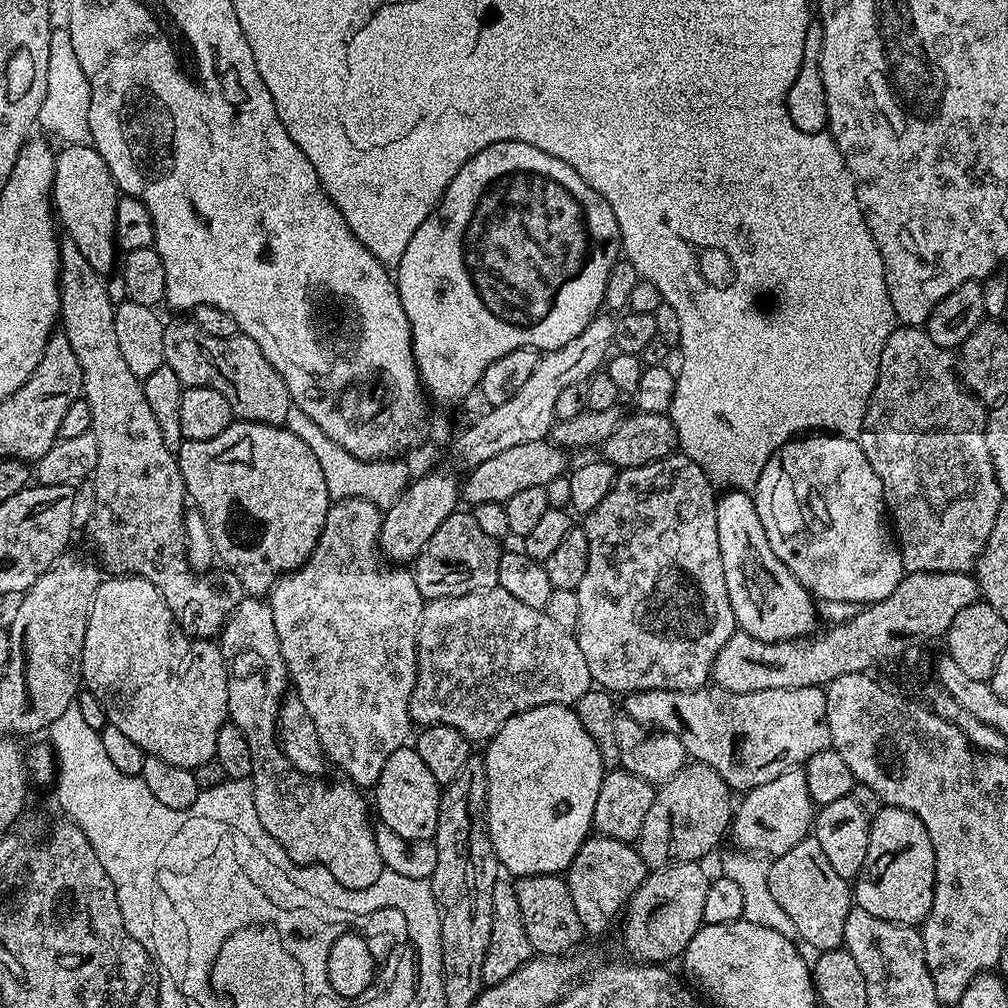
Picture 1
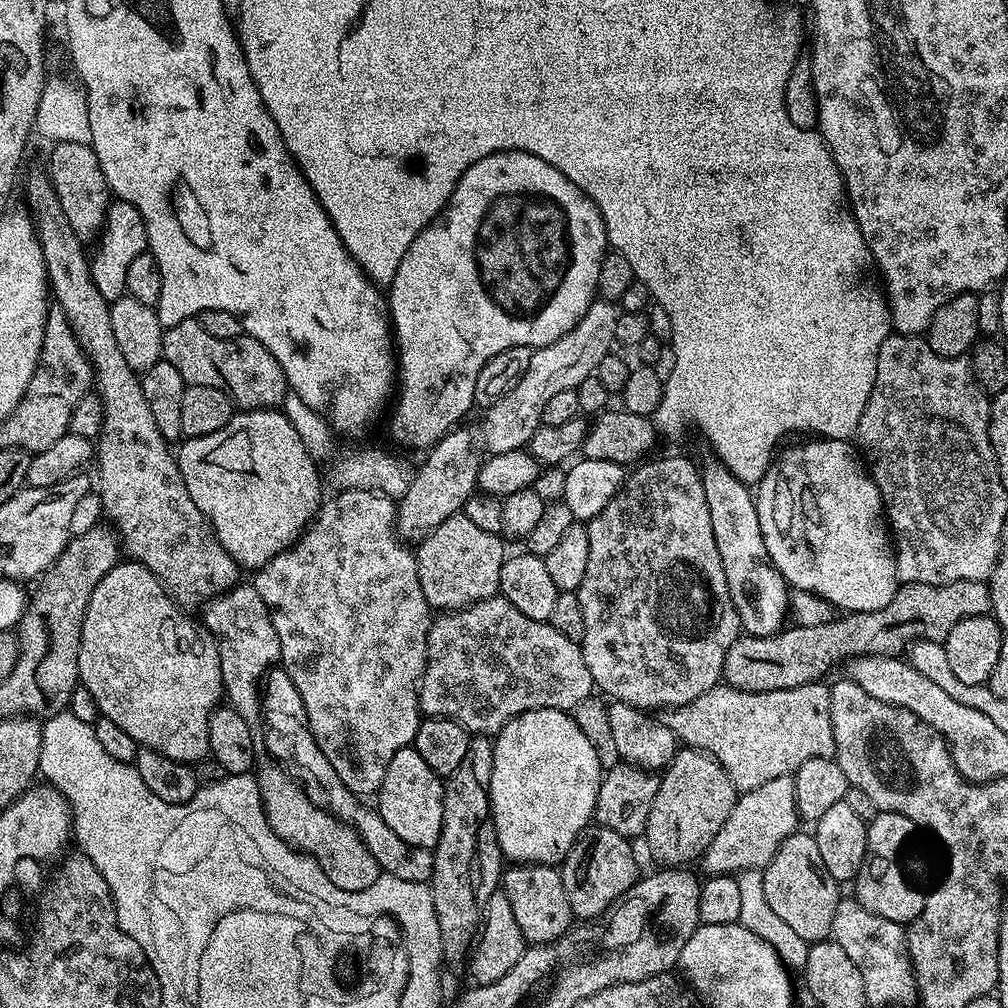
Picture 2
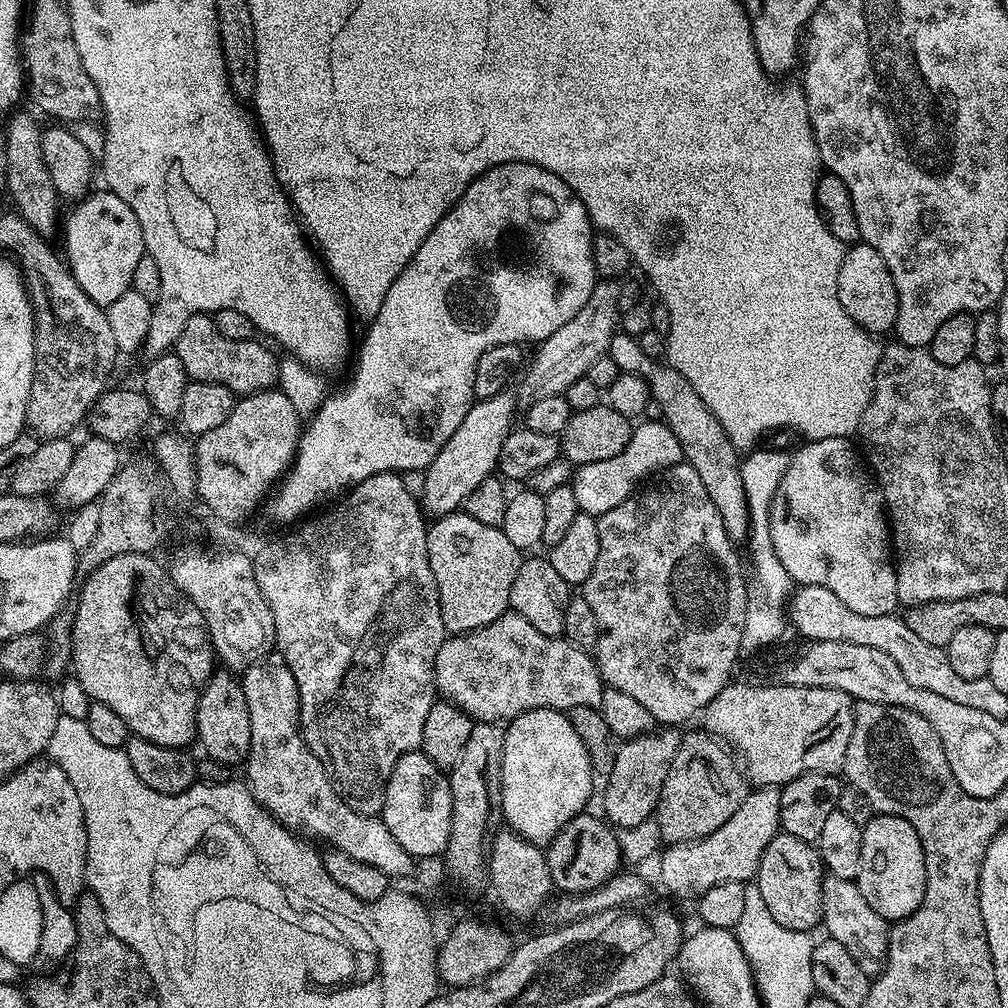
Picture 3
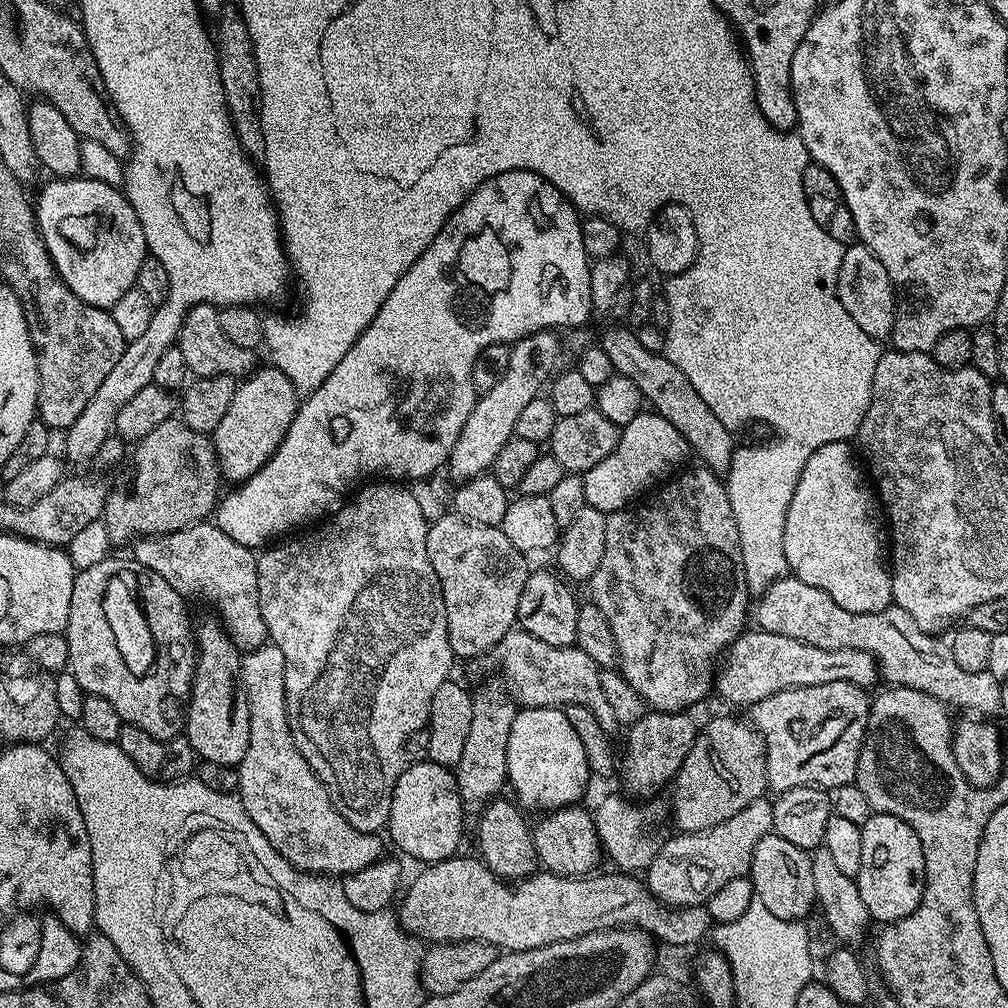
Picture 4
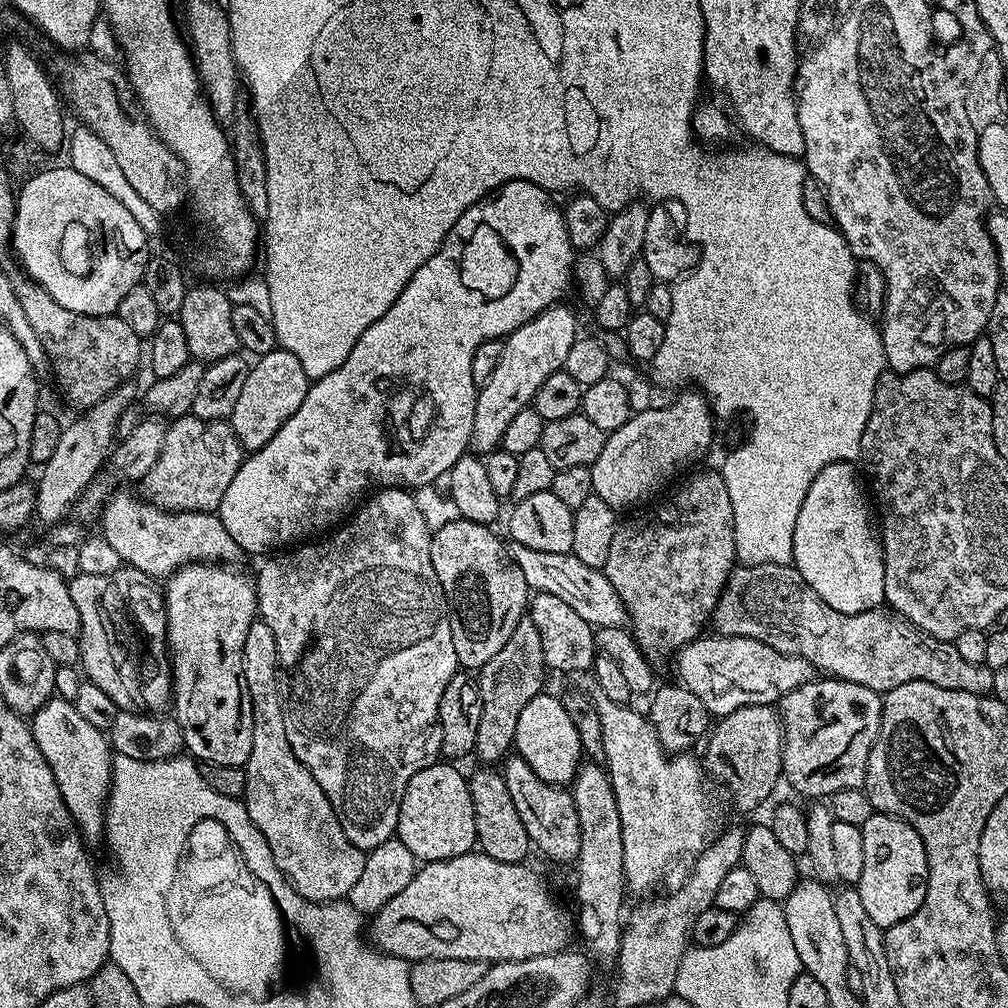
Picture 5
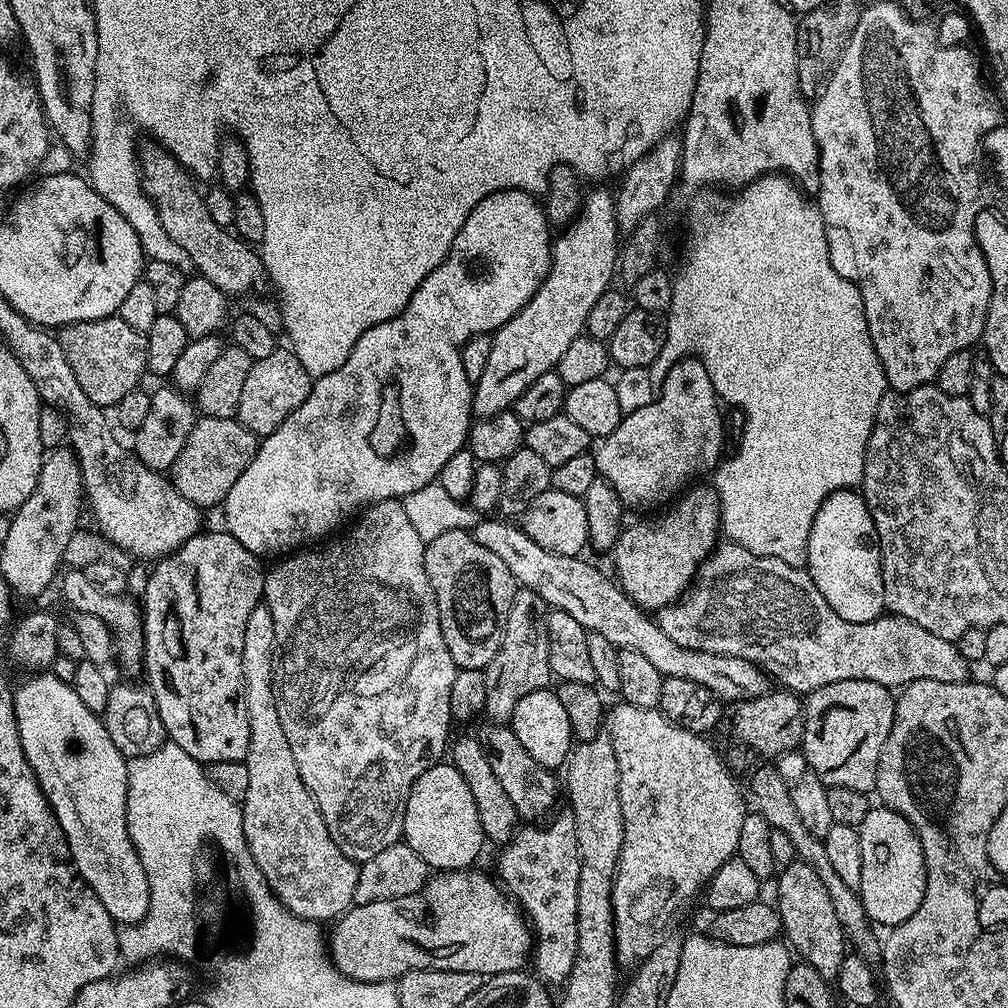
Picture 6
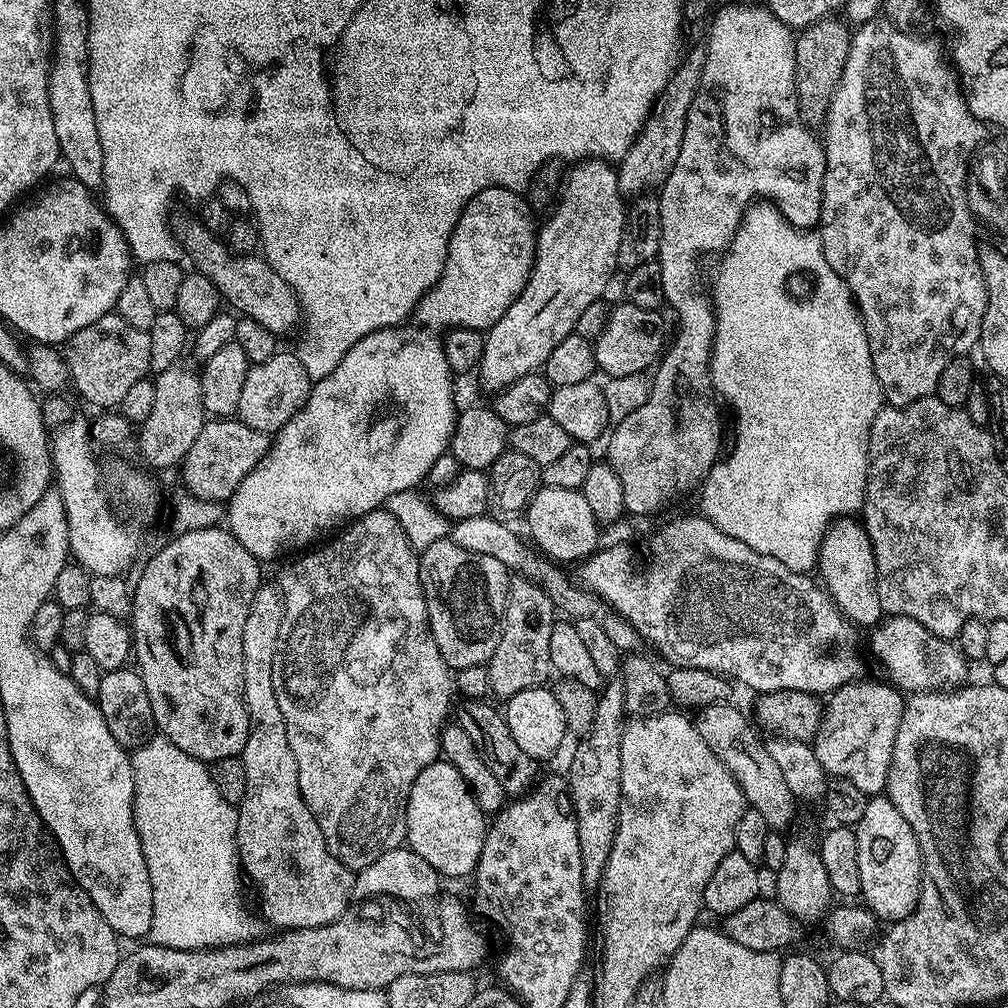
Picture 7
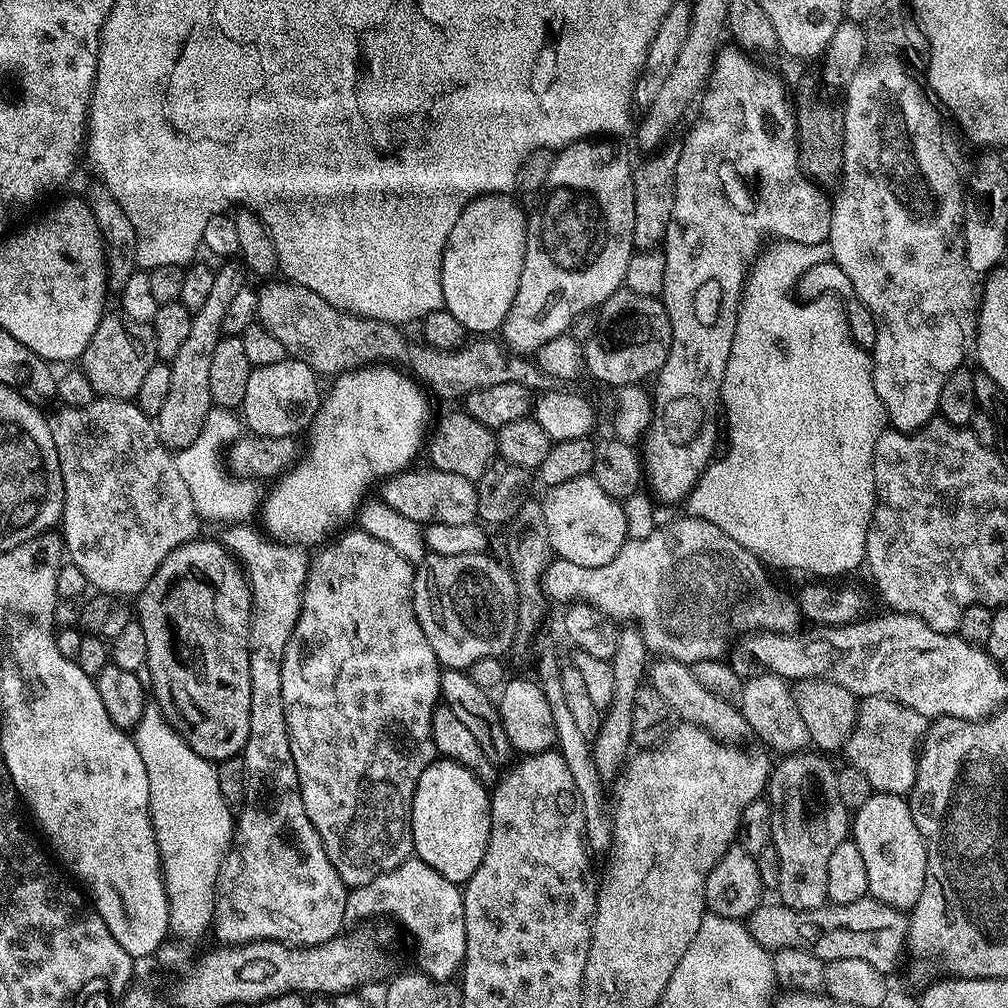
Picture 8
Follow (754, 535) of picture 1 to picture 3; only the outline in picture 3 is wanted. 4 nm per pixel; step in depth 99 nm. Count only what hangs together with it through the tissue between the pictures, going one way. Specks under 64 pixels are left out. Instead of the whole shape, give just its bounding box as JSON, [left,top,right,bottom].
[651,362,749,542]

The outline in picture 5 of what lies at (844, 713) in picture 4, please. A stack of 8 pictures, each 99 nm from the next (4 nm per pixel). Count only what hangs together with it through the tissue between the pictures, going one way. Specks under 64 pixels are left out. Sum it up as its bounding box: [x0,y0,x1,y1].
[778,678,883,798]

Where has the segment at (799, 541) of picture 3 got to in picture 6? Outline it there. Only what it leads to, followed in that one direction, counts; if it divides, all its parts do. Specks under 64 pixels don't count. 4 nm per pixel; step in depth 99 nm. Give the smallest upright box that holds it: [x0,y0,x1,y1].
[806,491,885,624]

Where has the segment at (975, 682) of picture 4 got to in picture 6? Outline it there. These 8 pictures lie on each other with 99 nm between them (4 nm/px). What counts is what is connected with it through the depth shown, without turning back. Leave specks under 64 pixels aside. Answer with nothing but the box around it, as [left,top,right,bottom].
[658,542,970,694]

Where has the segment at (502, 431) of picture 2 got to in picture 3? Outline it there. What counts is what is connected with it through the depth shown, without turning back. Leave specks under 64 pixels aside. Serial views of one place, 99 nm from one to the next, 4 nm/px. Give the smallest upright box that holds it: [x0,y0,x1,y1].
[518,278,620,402]

